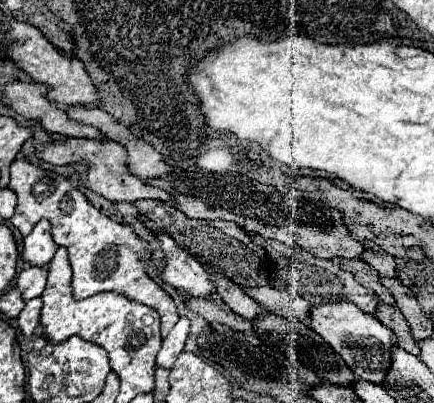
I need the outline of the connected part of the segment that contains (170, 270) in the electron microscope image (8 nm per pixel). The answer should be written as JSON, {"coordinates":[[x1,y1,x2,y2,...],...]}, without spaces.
{"coordinates":[[155,233,155,237,161,241,161,251,165,255,165,267,159,273,161,279,185,293,191,293,193,297,209,297,215,287,203,265,185,253,169,235]]}

